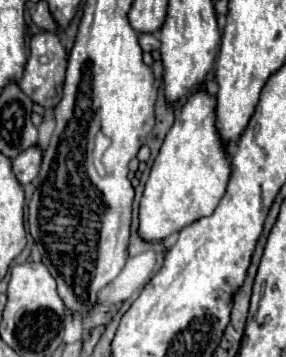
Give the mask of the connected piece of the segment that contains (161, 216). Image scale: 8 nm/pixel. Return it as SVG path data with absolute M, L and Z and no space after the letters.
M206 90L192 94L180 108L180 112L176 114L174 126L170 128L170 132L164 138L164 144L160 148L160 154L156 156L152 170L150 170L150 178L146 182L144 194L140 198L140 208L138 208L138 236L146 242L162 242L168 236L172 236L174 232L180 232L182 228L190 226L192 222L210 216L218 202L222 200L224 192L226 192L226 184L230 178L230 160L222 148L218 130L216 130L216 116L214 116L214 108L216 108L216 100L212 96L208 96Z

